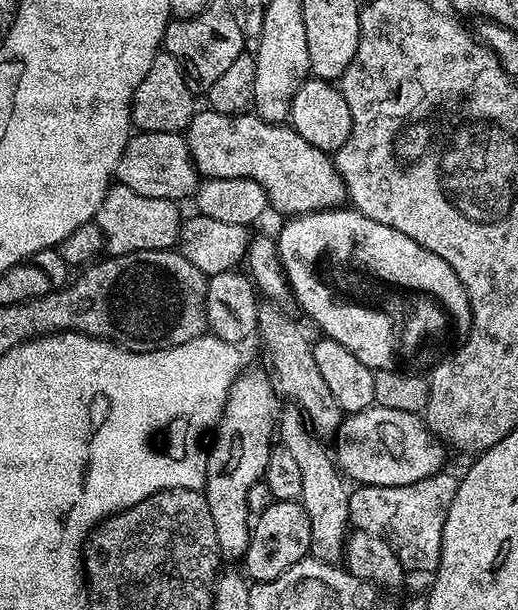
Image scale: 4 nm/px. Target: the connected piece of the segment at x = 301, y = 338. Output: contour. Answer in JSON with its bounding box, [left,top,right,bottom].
[257,300,344,438]

